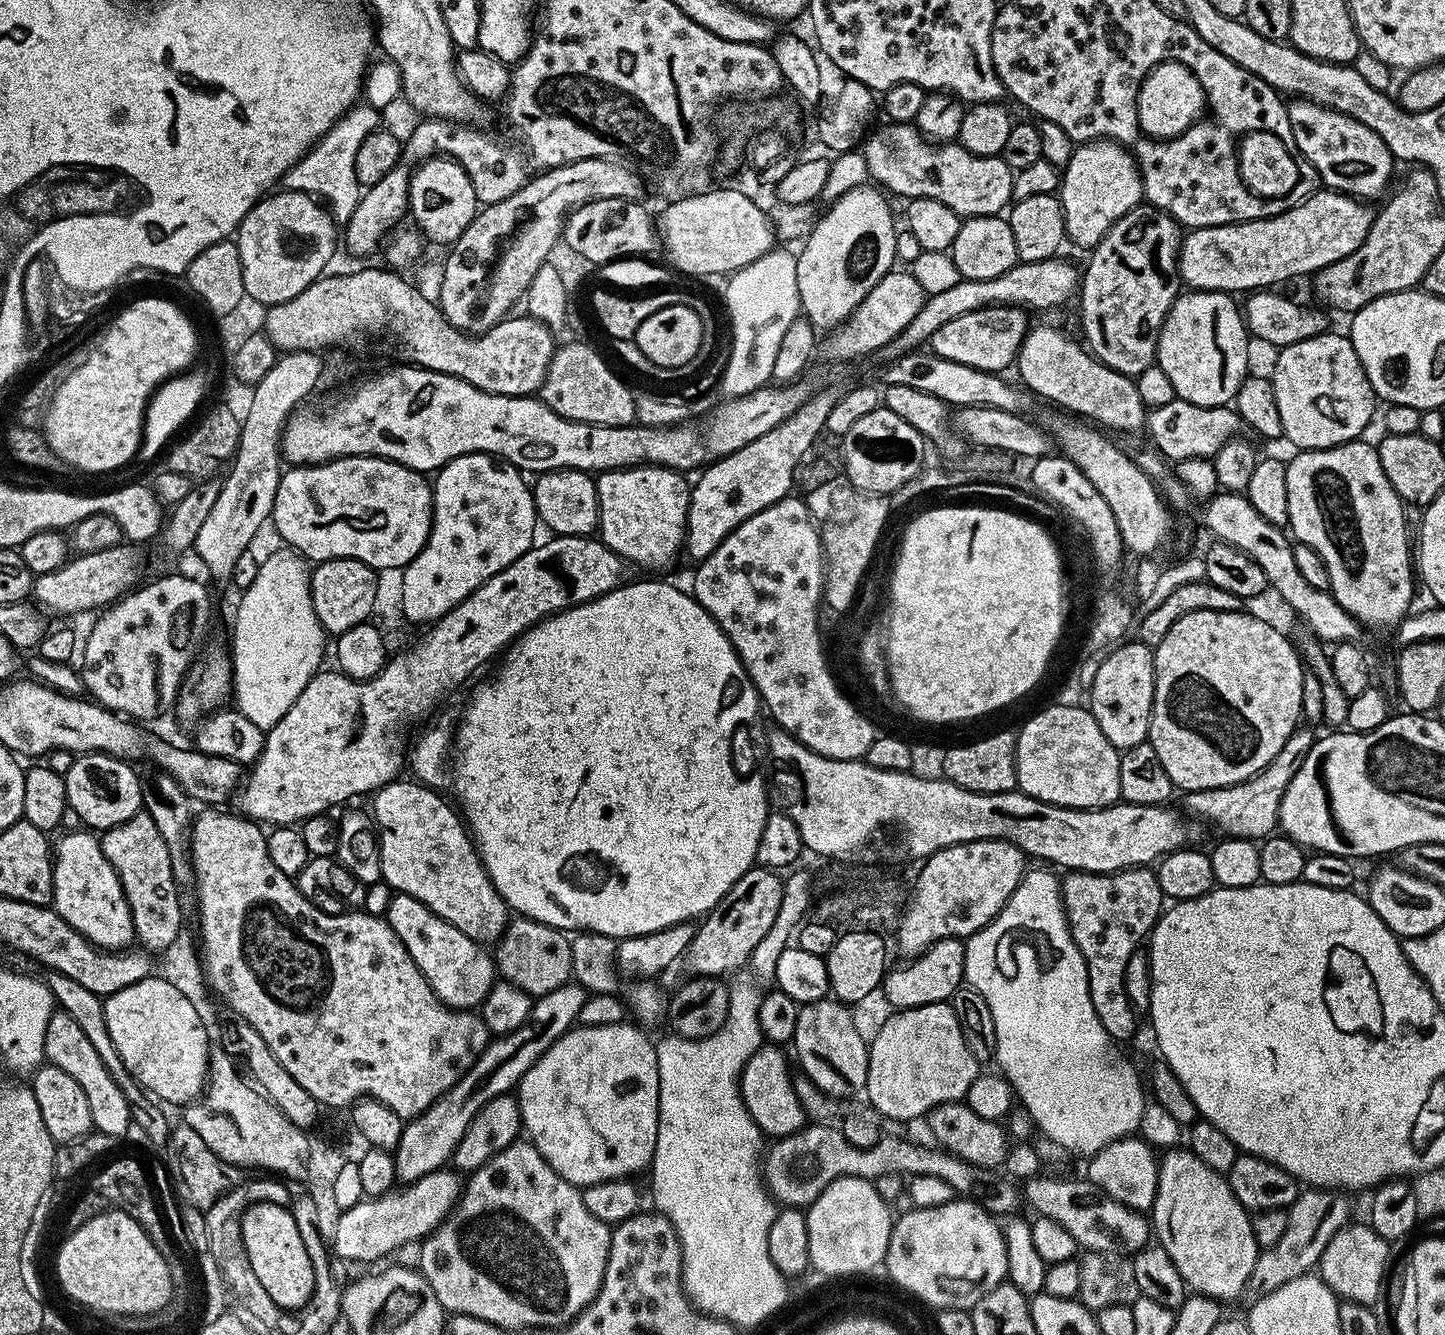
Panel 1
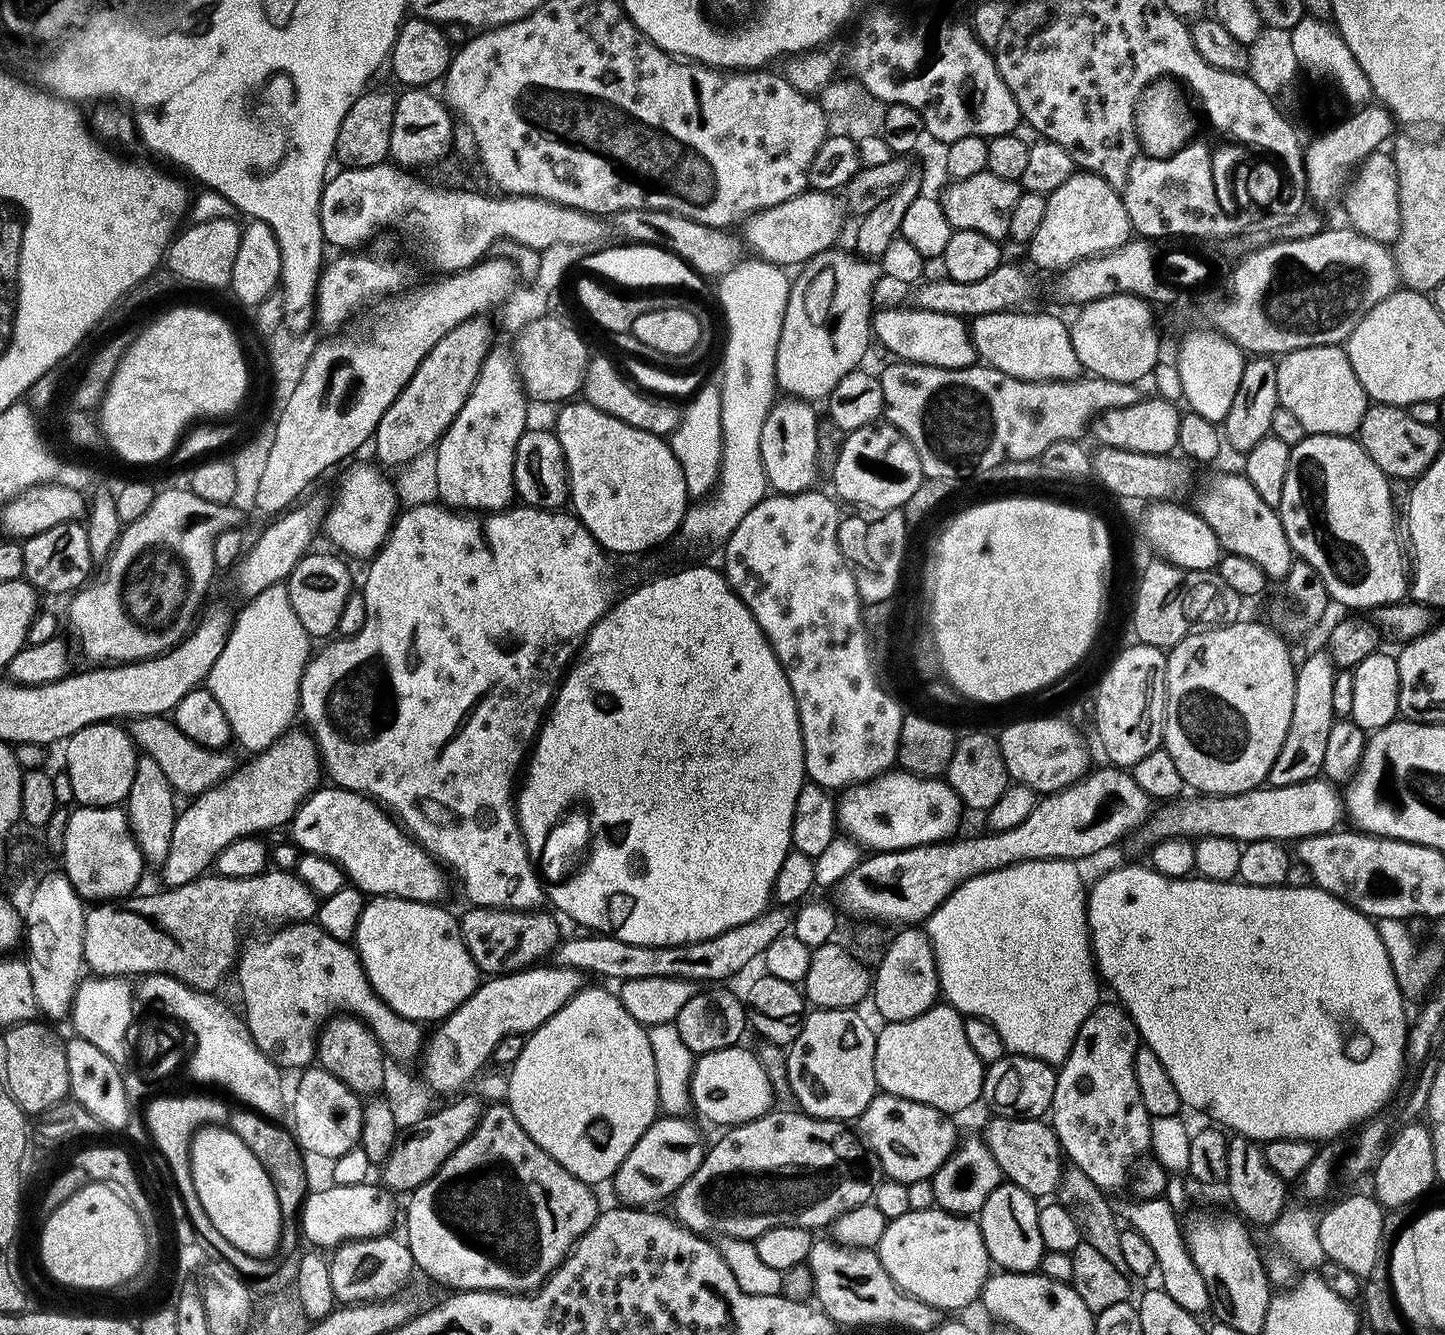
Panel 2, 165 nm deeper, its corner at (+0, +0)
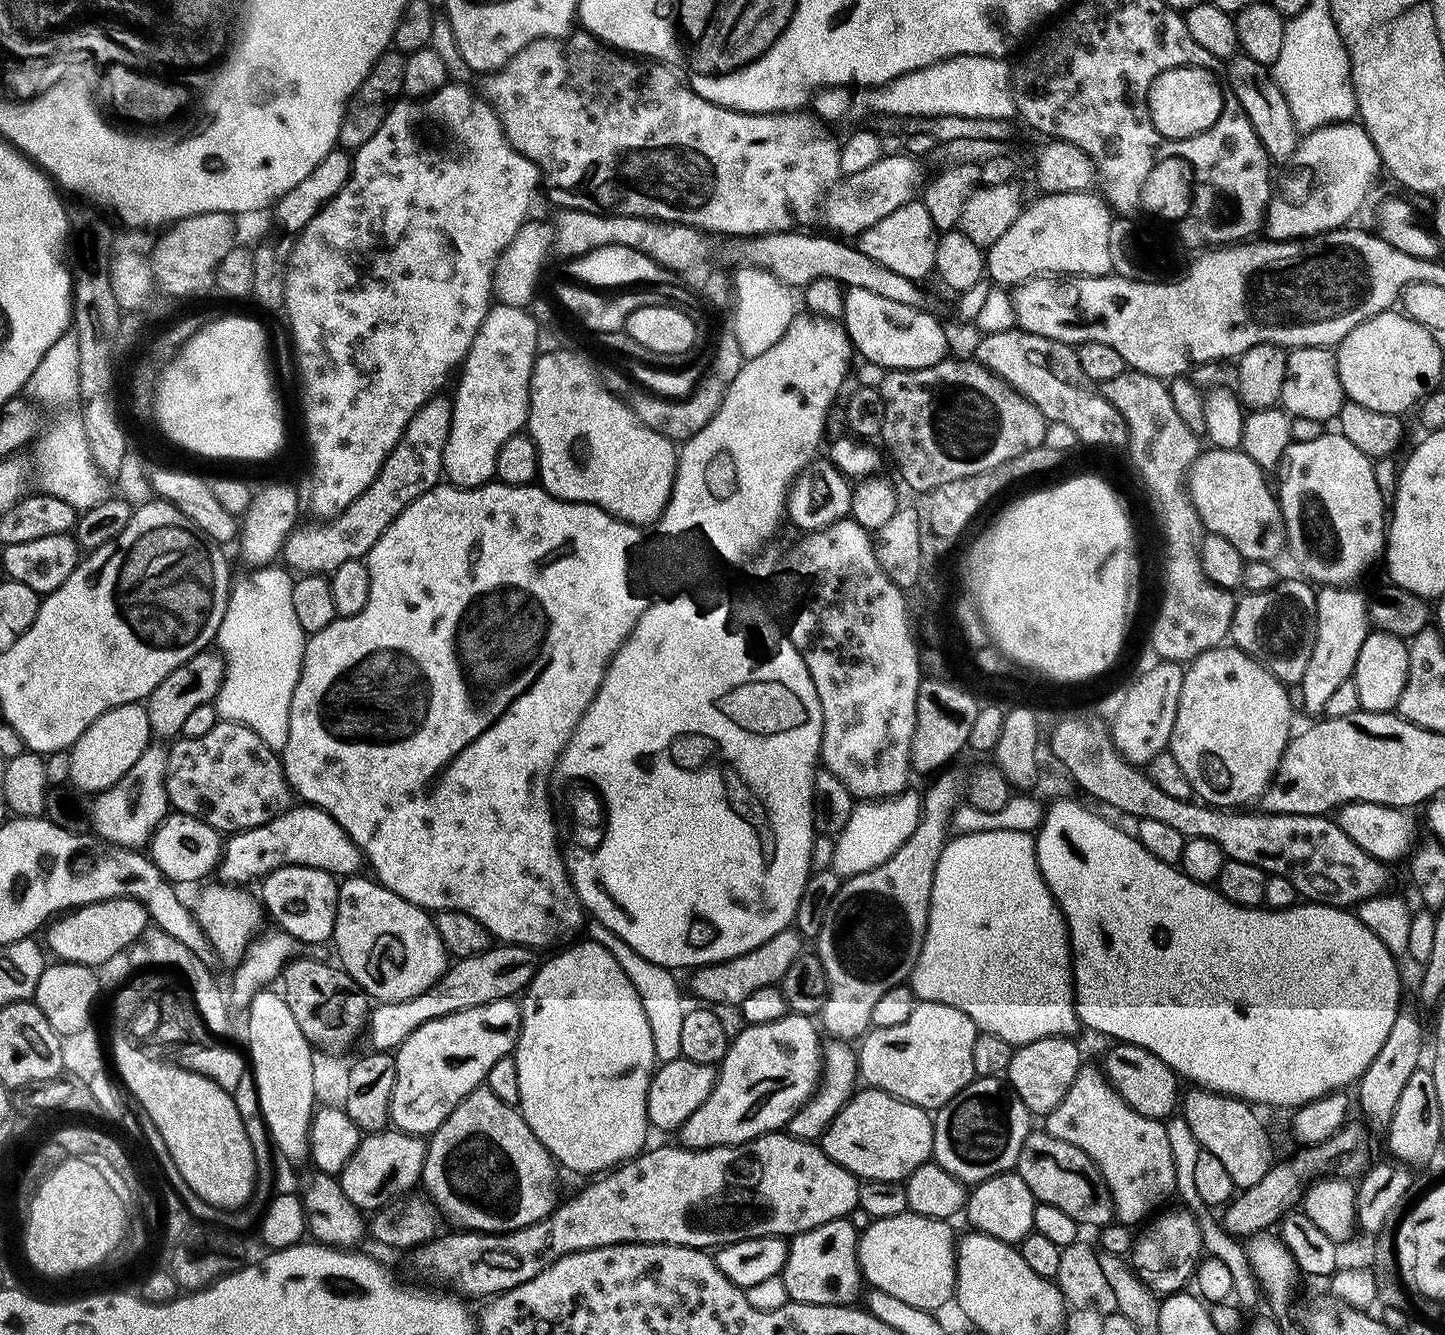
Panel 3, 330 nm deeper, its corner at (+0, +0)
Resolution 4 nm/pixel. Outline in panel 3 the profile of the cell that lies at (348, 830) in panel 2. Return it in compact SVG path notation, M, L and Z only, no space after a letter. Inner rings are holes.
M313 804L293 806L278 818L257 828L233 832L224 840L218 876L223 883L251 885L251 880L263 878L282 866L310 866L326 870L337 878L355 876L362 868L362 853L358 845L338 826L334 818Z

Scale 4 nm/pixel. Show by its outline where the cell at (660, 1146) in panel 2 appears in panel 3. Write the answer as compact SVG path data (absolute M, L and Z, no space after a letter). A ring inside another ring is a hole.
M788 1013L783 1016L776 1022L760 1023L747 1025L747 1027L740 1033L734 1040L729 1041L727 1054L721 1060L716 1075L716 1082L714 1087L711 1090L711 1093L707 1096L706 1102L702 1104L683 1123L681 1128L678 1130L678 1136L680 1136L679 1143L685 1148L692 1148L696 1151L700 1151L703 1148L718 1148L718 1147L727 1147L734 1148L734 1146L740 1144L739 1146L754 1142L758 1136L759 1138L767 1136L771 1132L781 1131L784 1127L787 1127L787 1124L800 1109L809 1097L812 1096L813 1092L819 1087L819 1083L823 1075L823 1051L822 1051L822 1039L820 1040L818 1034L820 1035L819 1029L817 1028L815 1021L804 1015L798 1015L796 1013Z

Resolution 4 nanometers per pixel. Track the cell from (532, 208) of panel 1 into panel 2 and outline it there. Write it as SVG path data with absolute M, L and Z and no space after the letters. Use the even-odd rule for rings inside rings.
M484 314L472 316L454 326L446 338L438 338L430 354L426 354L418 370L414 370L408 385L390 402L390 410L382 414L374 437L376 456L385 469L399 469L424 451L435 449L441 434L454 422L458 410L462 410L466 398L470 398L470 390L474 390L482 362L494 346L492 324L488 319Z

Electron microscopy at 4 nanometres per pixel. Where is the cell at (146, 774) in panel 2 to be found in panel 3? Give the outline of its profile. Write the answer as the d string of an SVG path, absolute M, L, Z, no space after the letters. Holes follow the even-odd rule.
M205 650L191 656L186 663L178 666L150 693L146 701L148 712L148 731L153 737L179 737L183 723L195 708L203 704L212 704L220 692L220 683L224 680L224 657L216 650Z

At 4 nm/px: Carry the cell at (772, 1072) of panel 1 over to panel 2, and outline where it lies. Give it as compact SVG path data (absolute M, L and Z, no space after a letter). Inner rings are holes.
M737 1046L734 1048L723 1048L722 1050L714 1050L713 1052L705 1052L695 1057L692 1065L692 1080L688 1083L688 1095L690 1104L693 1109L697 1108L706 1119L712 1124L748 1124L751 1120L759 1121L773 1107L772 1104L772 1080L768 1077L768 1072L764 1069L764 1064L745 1046Z

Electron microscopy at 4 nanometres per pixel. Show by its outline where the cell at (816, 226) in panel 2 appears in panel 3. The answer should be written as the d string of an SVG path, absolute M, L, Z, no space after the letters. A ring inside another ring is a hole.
M881 155L880 160L874 162L874 166L858 170L858 174L847 177L832 189L822 208L822 220L833 228L829 228L833 233L844 238L859 237L861 232L870 230L874 222L882 222L886 214L894 214L898 206L906 206L917 199L926 180L926 175L920 169L921 161L915 155L901 155Z

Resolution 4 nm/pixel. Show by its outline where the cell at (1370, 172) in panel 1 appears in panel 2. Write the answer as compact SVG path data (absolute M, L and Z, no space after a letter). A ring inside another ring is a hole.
M1374 151L1360 162L1353 176L1342 194L1347 225L1379 244L1395 243L1401 230L1401 210L1398 206L1398 172L1391 153Z

